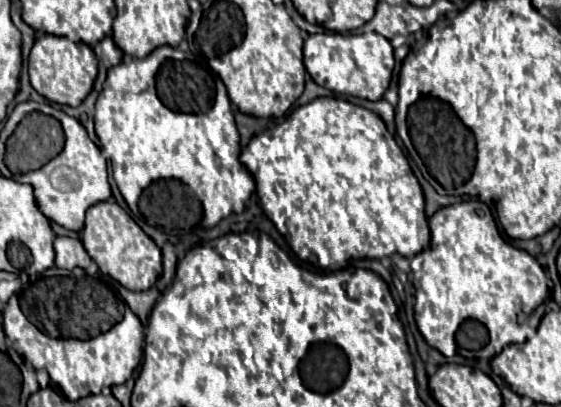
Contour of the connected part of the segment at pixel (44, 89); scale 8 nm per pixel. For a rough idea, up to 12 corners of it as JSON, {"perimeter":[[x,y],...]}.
{"perimeter":[[55,35],[35,41],[33,89],[81,105],[97,77],[92,48]]}

